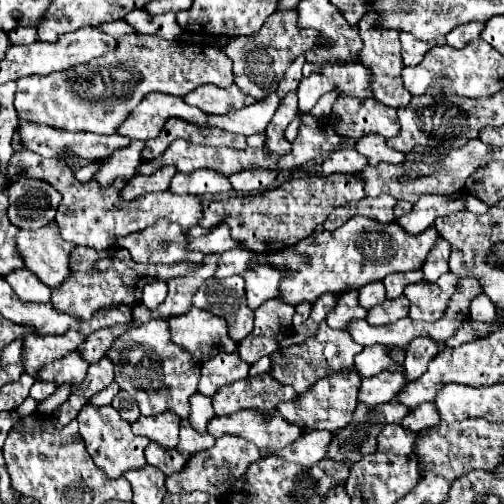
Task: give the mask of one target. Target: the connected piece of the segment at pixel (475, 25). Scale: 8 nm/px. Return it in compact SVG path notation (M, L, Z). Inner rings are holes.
M470 22L470 24L464 24L458 26L456 30L452 30L448 36L446 36L446 42L448 46L454 46L454 48L464 48L468 42L472 42L474 38L480 36L484 24L480 22Z

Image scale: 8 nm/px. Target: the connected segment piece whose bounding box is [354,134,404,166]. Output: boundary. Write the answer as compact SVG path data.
M366 134L364 138L360 138L354 148L368 158L368 164L370 166L376 166L380 162L392 162L392 164L398 164L404 160L404 154L398 152L398 150L392 150L388 144L386 144L386 138L378 136L378 134Z

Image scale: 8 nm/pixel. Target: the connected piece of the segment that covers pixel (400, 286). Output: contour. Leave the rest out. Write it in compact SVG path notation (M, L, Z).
M422 270L408 272L408 274L390 274L384 278L384 286L386 286L386 294L388 298L398 298L404 290L404 286L420 282L422 280Z

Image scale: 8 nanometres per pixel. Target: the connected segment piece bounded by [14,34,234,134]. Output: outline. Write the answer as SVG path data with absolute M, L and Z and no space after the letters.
M130 34L118 40L116 50L88 64L50 76L20 78L14 106L18 116L28 122L62 130L114 134L148 92L184 98L202 84L226 88L232 82L232 60L220 48L184 44L180 40L164 40L160 36Z

